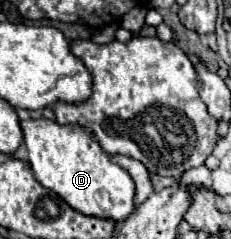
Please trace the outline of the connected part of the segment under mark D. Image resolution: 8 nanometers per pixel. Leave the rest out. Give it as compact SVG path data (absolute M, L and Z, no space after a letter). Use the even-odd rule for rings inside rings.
M41 116L21 120L21 130L37 182L59 194L71 208L89 216L111 218L115 222L125 220L133 212L135 184L131 176L111 162L109 154L101 150L87 128L75 124L61 126Z

